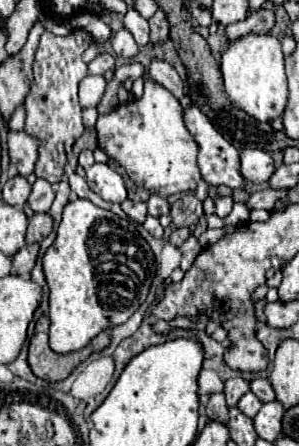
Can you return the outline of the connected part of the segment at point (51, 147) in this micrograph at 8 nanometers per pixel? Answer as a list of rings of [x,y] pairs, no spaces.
[[[75,29],[67,37],[53,35],[45,31],[33,63],[33,83],[31,91],[25,97],[25,131],[39,139],[39,161],[35,165],[35,175],[47,179],[51,183],[59,183],[63,179],[64,165],[67,153],[72,149],[73,143],[83,135],[83,109],[79,105],[77,87],[87,77],[87,63],[83,61],[83,53],[93,45],[93,37],[83,31]]]

